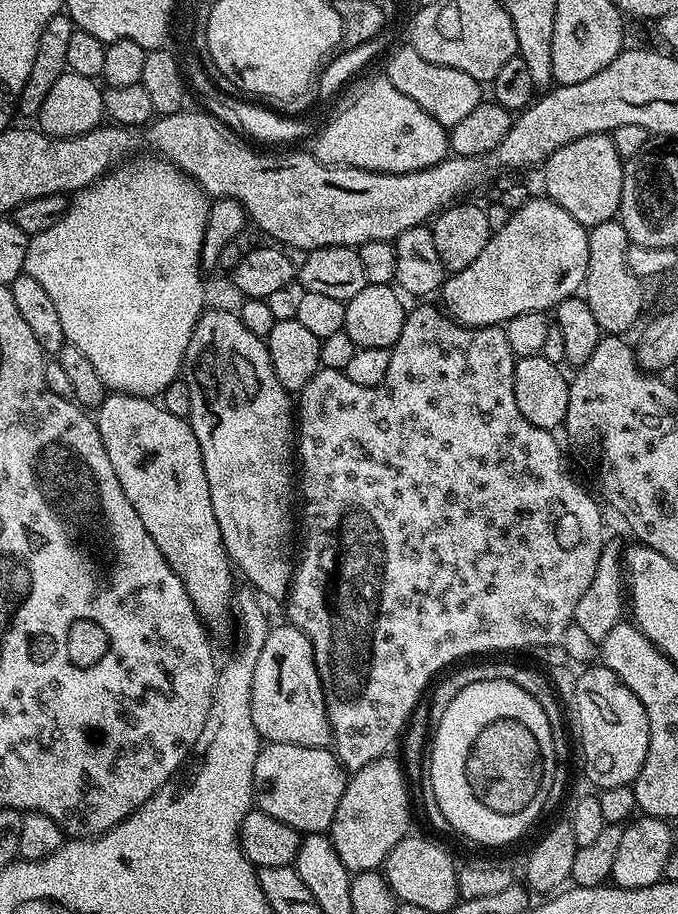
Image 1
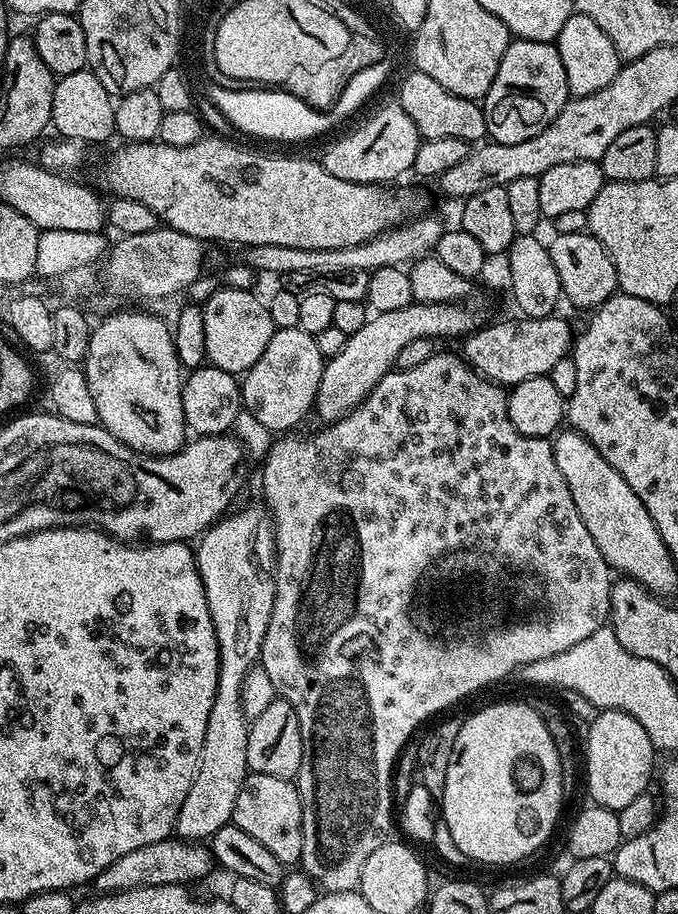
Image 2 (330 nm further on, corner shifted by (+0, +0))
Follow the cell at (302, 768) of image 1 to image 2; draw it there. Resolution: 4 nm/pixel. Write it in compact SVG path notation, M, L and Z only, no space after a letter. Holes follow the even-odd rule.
M251 773L242 782L238 798L234 798L231 823L238 830L246 830L254 842L262 842L274 858L285 866L299 865L302 854L302 802L292 780L274 778L270 774Z

